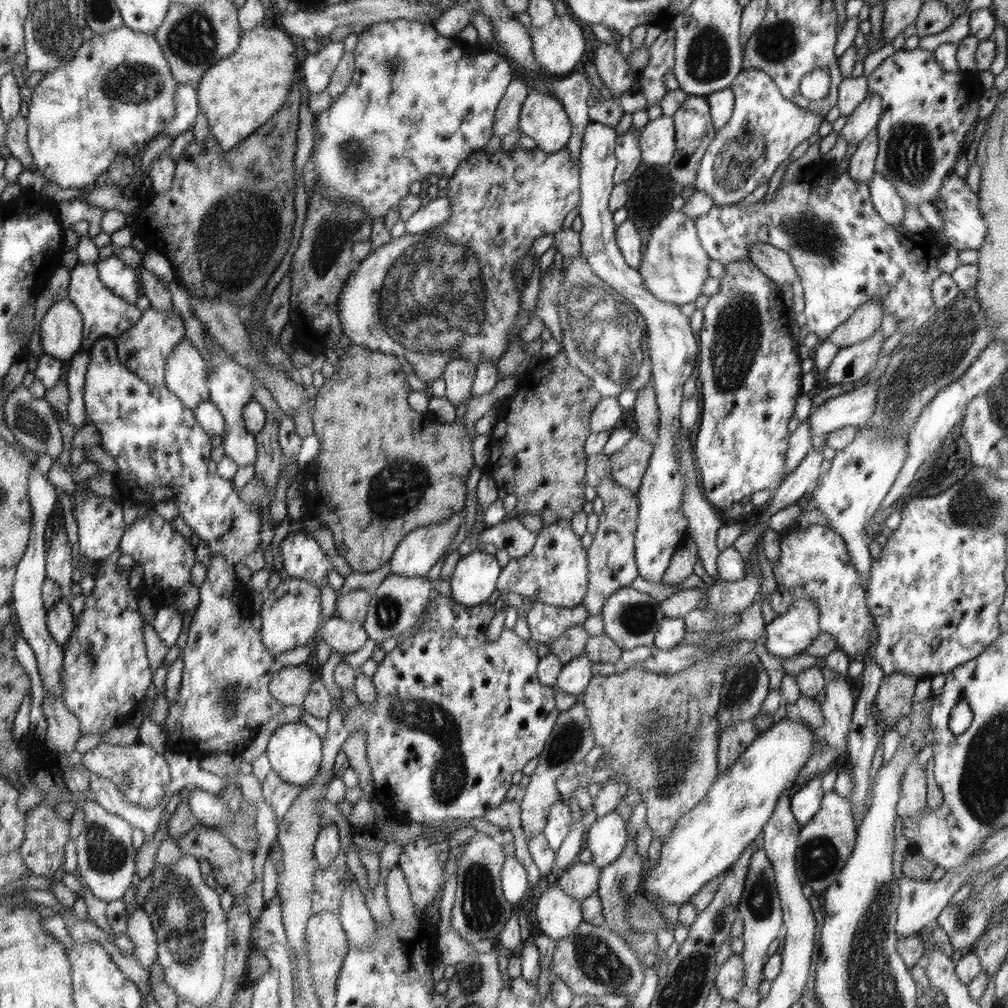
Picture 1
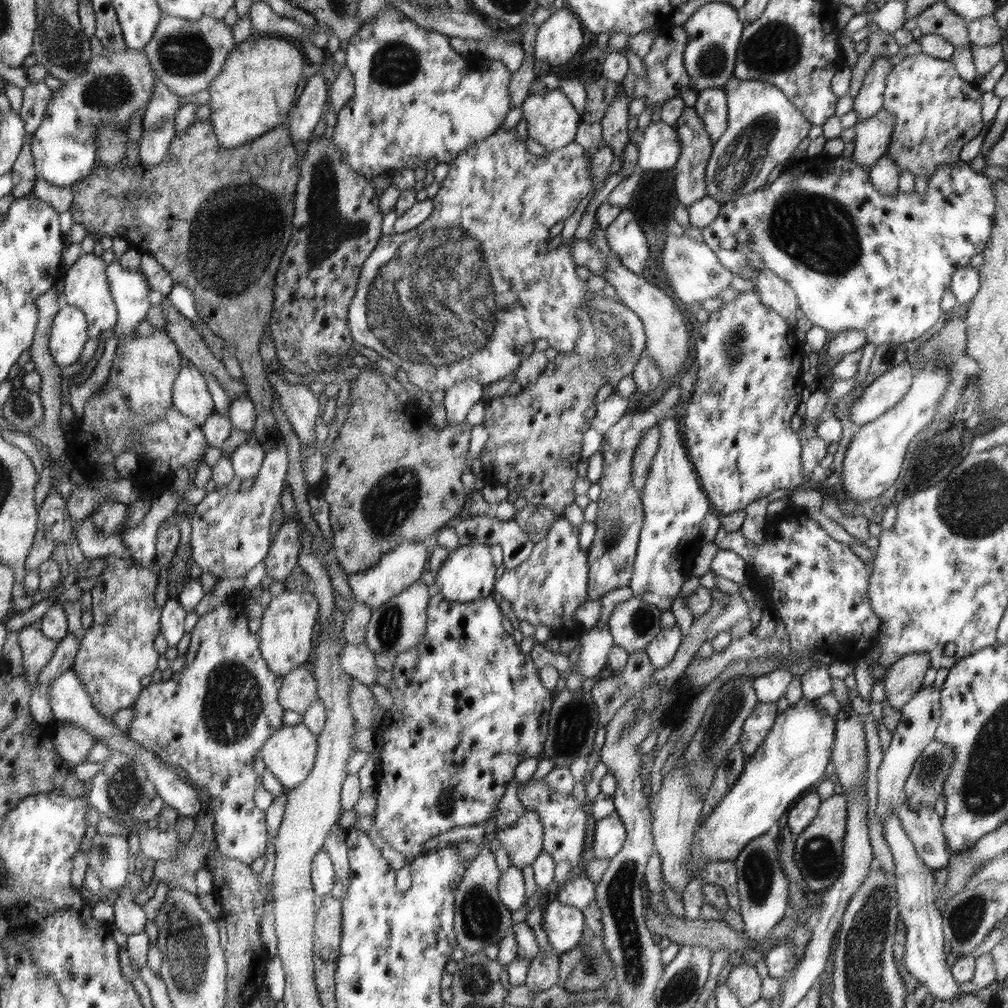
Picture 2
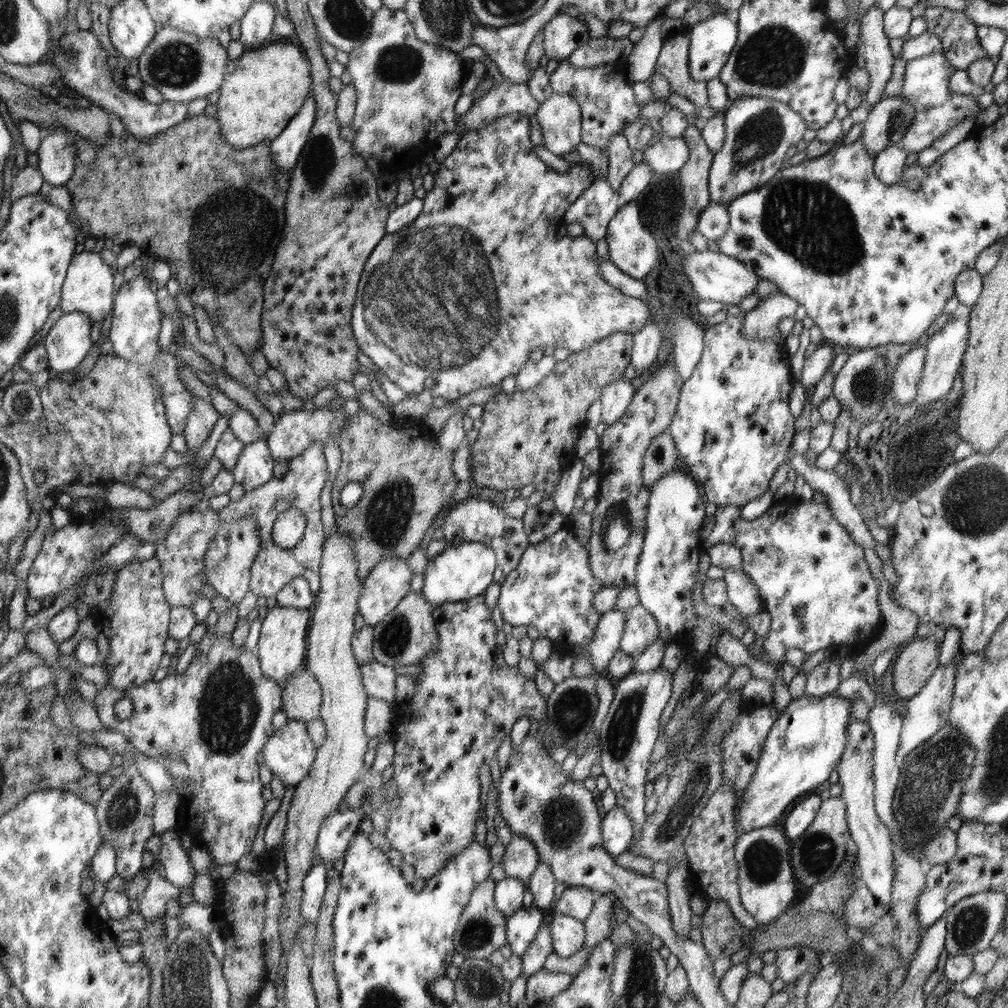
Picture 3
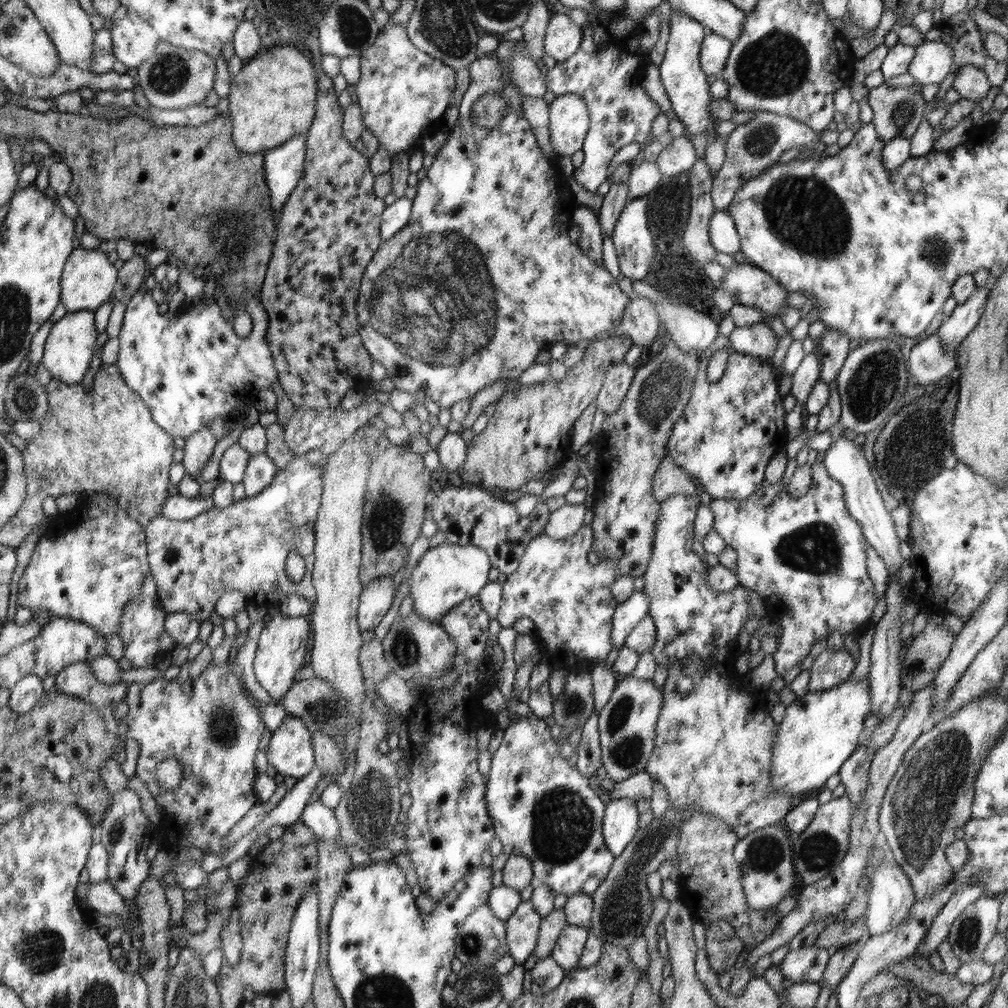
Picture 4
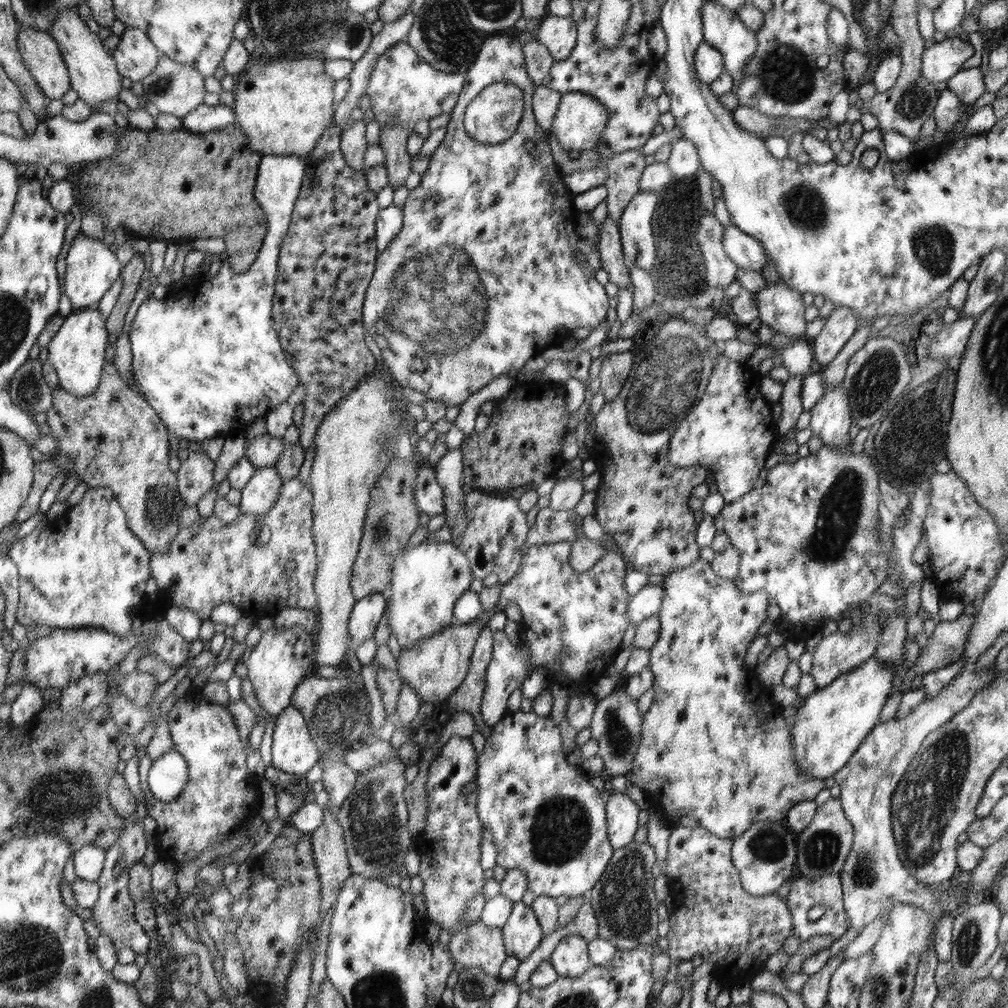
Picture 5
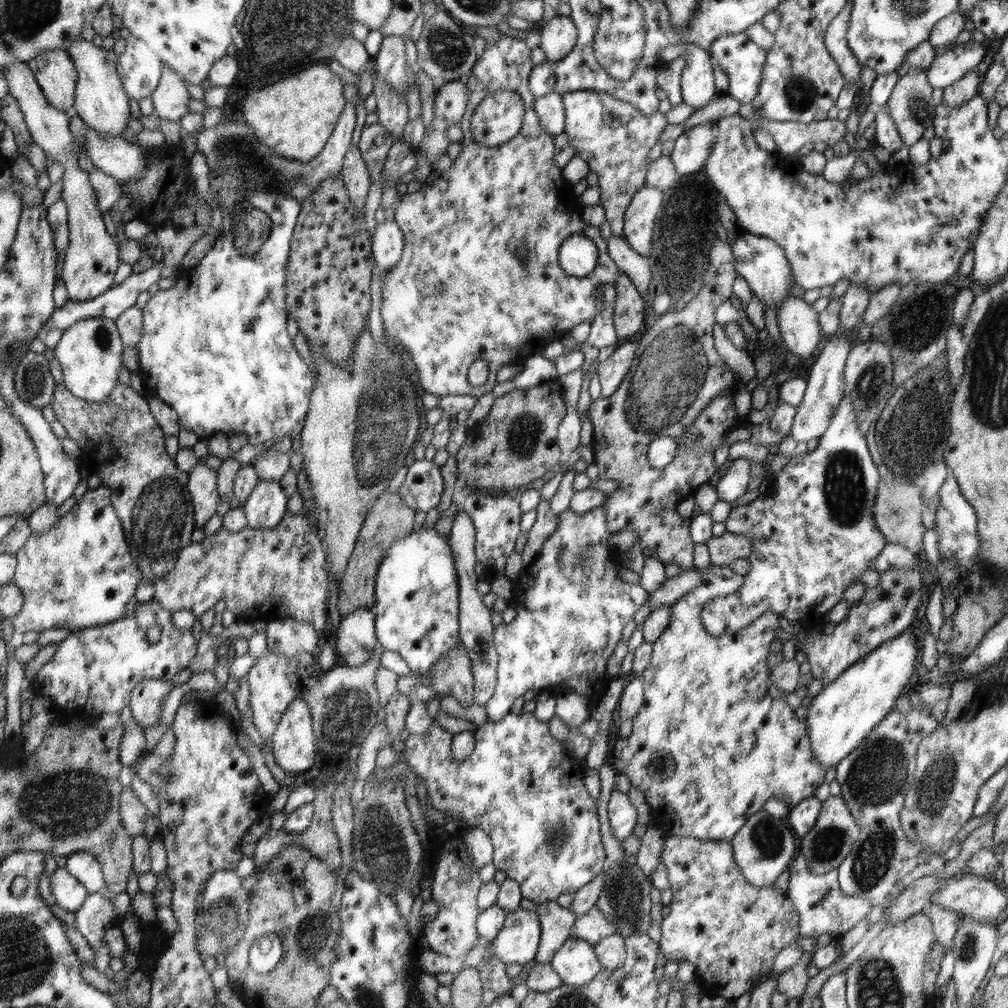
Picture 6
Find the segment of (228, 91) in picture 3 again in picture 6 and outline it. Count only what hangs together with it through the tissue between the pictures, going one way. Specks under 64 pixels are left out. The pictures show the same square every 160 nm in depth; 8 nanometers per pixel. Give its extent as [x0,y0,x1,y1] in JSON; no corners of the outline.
[240,63,347,162]

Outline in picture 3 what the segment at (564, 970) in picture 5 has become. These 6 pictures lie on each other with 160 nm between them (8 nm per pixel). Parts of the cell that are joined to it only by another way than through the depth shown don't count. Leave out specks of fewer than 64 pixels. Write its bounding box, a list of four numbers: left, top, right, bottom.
[551,912,585,959]

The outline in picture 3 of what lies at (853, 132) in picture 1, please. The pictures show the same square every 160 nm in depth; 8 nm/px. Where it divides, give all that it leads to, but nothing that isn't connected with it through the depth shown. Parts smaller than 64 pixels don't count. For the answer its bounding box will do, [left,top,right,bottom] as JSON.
[855,3,896,108]

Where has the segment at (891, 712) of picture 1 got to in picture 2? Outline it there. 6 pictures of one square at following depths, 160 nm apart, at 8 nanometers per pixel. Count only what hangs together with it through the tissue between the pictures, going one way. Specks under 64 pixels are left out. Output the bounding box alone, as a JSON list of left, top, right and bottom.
[884,654,930,708]

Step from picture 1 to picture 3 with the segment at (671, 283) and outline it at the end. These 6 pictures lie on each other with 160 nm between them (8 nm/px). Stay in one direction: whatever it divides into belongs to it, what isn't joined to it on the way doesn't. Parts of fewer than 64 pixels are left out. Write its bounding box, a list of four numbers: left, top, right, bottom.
[681,251,760,305]

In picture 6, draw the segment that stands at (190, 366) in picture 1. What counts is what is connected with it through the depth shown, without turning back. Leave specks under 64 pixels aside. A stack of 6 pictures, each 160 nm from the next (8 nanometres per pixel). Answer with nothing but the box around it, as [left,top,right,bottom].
[187,463,220,527]

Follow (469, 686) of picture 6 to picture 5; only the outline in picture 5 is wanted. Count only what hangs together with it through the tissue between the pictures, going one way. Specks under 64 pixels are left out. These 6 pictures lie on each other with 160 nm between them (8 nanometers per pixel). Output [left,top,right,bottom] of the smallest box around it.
[394,603,503,704]

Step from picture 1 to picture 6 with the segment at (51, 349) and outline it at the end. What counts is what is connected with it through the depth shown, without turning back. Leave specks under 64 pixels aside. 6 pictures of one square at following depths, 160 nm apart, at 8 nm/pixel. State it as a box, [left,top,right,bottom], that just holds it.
[55,317,122,403]

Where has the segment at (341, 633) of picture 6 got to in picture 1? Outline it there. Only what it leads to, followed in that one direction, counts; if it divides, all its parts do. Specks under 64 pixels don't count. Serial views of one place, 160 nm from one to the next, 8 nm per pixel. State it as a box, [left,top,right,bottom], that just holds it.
[387,511,464,579]

